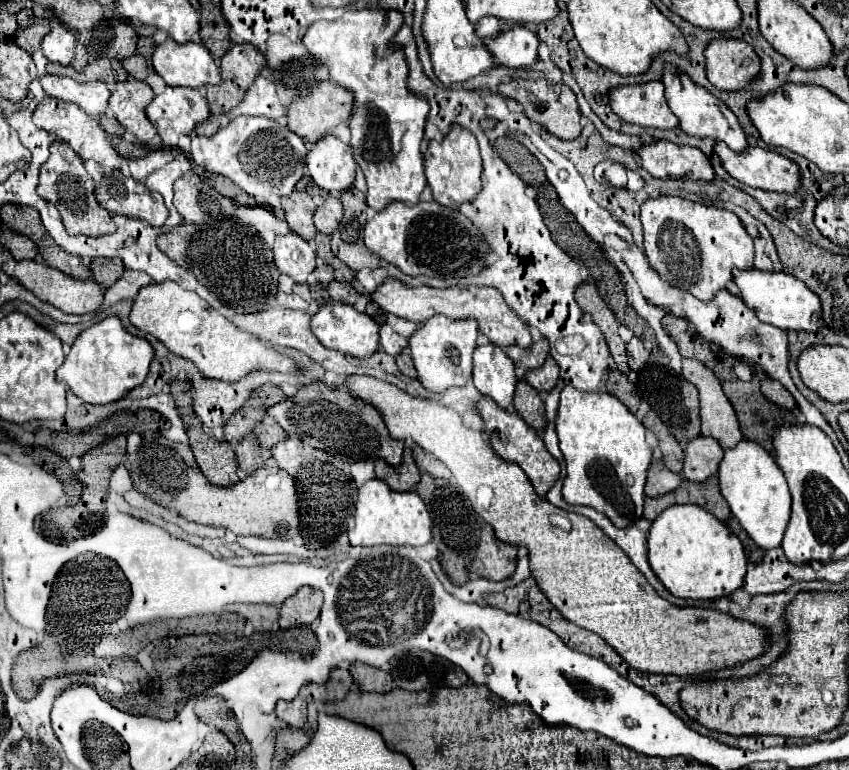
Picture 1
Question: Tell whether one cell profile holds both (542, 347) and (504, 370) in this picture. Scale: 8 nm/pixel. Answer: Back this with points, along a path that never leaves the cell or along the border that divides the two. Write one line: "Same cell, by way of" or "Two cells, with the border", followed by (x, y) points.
Two cells, with the border (505, 348), (506, 355), (510, 357), (511, 362), (514, 362), (515, 372), (517, 373), (518, 381)

